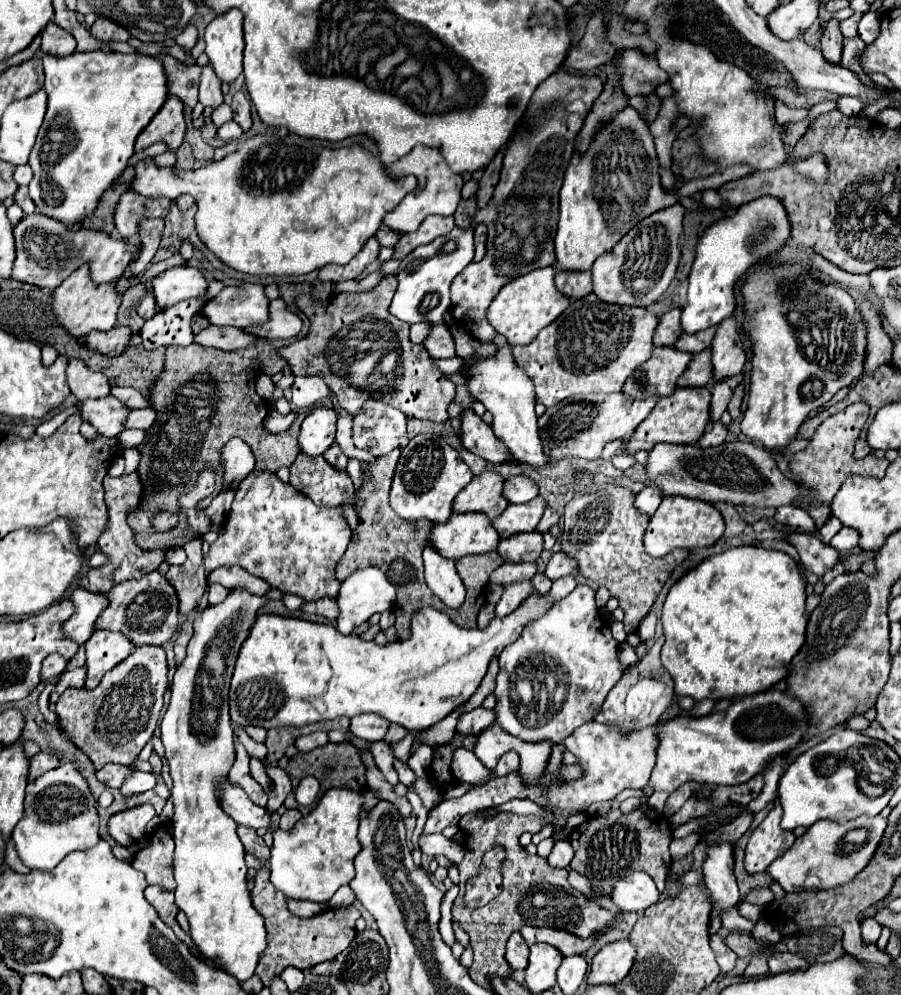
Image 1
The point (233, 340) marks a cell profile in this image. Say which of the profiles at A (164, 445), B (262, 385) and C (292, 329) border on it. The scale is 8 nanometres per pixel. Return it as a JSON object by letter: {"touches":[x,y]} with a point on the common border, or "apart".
{"A":{"touches":[224,349]},"B":"apart","C":{"touches":[252,333]}}

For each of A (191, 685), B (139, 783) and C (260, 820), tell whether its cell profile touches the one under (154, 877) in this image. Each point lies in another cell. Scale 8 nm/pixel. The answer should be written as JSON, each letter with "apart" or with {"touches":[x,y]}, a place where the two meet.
{"A":{"touches":[172,858]},"B":"apart","C":"apart"}

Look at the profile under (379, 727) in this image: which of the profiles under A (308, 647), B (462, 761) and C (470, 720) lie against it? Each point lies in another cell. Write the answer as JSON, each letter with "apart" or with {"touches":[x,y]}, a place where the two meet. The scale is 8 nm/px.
{"A":{"touches":[373,713]},"B":"apart","C":"apart"}

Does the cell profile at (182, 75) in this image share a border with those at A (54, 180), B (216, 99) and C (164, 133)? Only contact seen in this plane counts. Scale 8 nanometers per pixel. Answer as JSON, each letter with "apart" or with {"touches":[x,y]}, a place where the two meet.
{"A":{"touches":[164,73]},"B":{"touches":[198,84]},"C":{"touches":[178,96]}}

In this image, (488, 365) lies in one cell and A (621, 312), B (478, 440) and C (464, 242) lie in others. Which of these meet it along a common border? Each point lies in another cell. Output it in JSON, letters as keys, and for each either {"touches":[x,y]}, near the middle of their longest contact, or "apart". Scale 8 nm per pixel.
{"A":{"touches":[525,373]},"B":{"touches":[502,440]},"C":"apart"}

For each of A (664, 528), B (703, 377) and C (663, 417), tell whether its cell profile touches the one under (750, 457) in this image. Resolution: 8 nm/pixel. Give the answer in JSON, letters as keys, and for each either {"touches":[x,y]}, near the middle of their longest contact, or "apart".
{"A":{"touches":[690,497]},"B":"apart","C":{"touches":[672,443]}}

